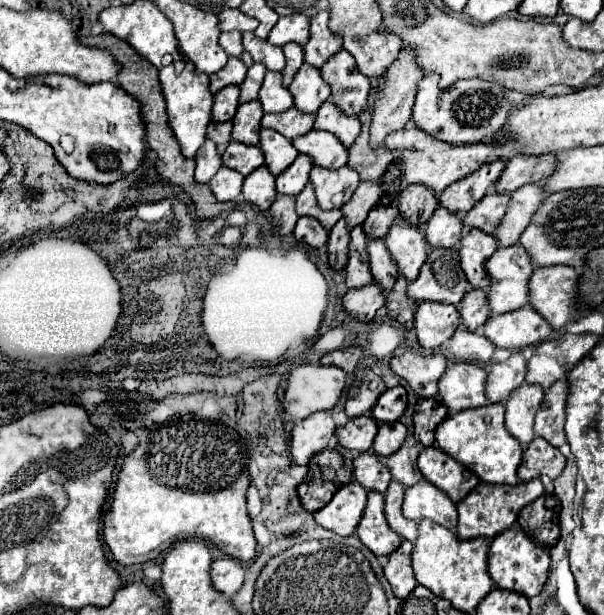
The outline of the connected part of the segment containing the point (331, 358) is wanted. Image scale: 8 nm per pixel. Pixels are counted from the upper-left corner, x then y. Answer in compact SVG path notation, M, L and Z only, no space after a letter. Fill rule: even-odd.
M351 346L351 348L343 348L343 350L333 350L329 354L325 354L319 364L321 366L337 366L343 368L345 372L353 372L353 368L357 366L357 362L361 360L361 348Z

